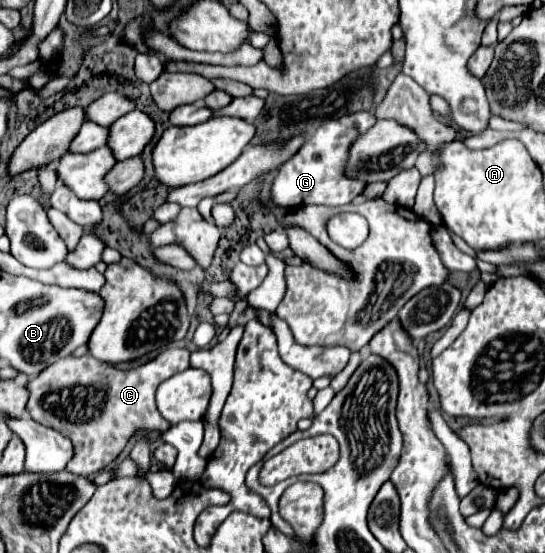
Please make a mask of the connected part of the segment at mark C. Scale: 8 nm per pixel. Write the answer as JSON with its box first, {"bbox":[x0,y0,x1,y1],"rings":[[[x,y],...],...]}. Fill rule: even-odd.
{"bbox":[28,348,190,476],"rings":[[[168,348],[164,350],[162,354],[158,354],[154,360],[148,360],[146,364],[134,368],[134,370],[128,370],[128,372],[122,372],[118,368],[112,368],[110,364],[106,362],[100,362],[96,360],[92,354],[84,354],[82,358],[74,358],[74,356],[68,356],[64,360],[56,360],[54,364],[50,364],[48,368],[44,368],[32,382],[28,382],[28,390],[30,390],[30,400],[28,400],[28,414],[36,420],[36,422],[42,422],[44,426],[50,426],[62,434],[66,434],[72,442],[74,442],[74,458],[70,460],[70,464],[66,466],[68,472],[74,472],[78,476],[94,476],[94,472],[100,472],[104,470],[110,462],[114,462],[118,458],[118,454],[124,450],[126,442],[130,440],[130,436],[134,436],[136,432],[166,432],[170,428],[170,422],[160,414],[158,408],[156,408],[156,402],[154,402],[154,394],[156,394],[156,388],[160,382],[164,382],[166,378],[178,374],[178,372],[184,372],[186,368],[190,368],[190,352],[188,348]],[[78,392],[86,394],[86,396],[92,396],[90,392],[100,392],[102,396],[102,402],[100,402],[100,414],[98,418],[80,418],[80,414],[72,414],[72,420],[70,420],[70,414],[68,414],[68,408],[66,404],[62,404],[60,396],[64,394],[64,398],[70,396],[72,400],[72,394],[76,396],[76,400],[80,400]]]}

